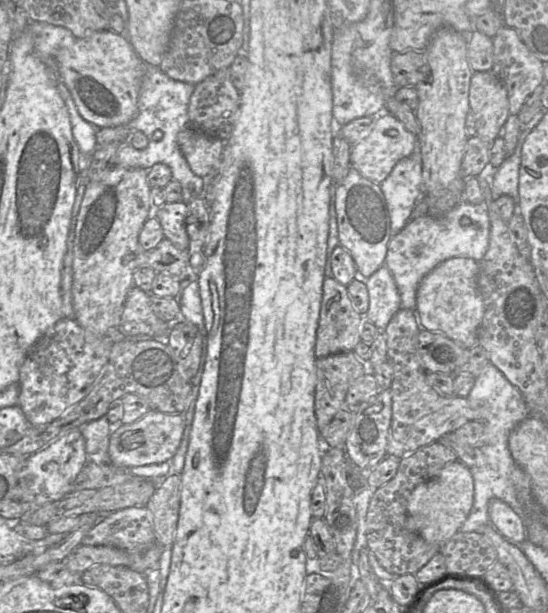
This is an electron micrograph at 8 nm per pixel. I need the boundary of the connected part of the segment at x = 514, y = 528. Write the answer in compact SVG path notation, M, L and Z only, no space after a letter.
M494 498L489 503L489 520L509 541L520 544L527 540L524 520L505 502Z

